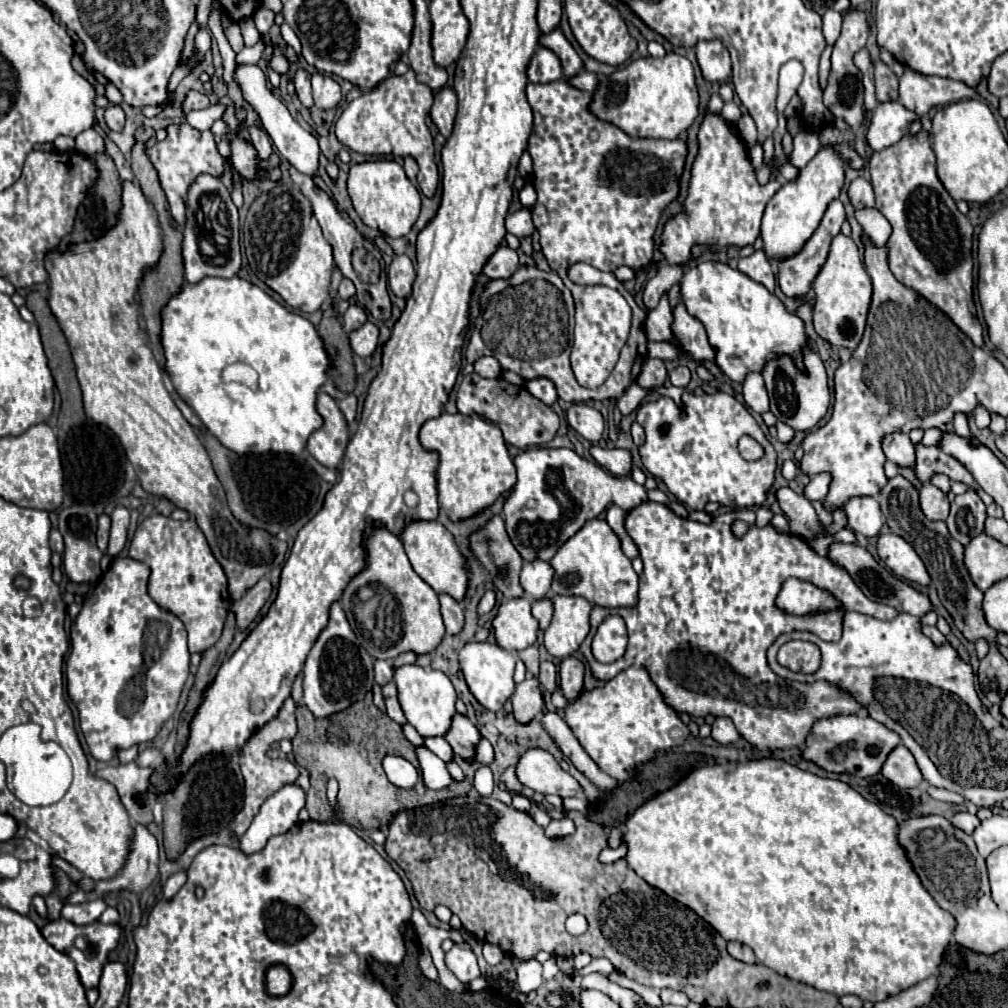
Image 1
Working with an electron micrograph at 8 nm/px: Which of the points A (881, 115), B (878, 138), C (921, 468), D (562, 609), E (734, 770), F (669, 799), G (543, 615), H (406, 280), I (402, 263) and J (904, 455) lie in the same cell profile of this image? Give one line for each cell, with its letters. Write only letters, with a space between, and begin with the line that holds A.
A B
C
D
E F
G
H I
J

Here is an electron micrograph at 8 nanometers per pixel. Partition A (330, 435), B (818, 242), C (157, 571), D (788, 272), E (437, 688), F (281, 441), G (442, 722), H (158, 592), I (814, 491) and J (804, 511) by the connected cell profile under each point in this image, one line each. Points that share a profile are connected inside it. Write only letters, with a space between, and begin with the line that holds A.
A
B D
C H
E G
F
I
J

